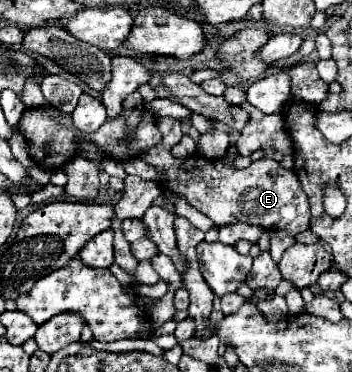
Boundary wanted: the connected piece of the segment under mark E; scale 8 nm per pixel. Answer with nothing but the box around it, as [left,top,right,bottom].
[140,118,310,236]

